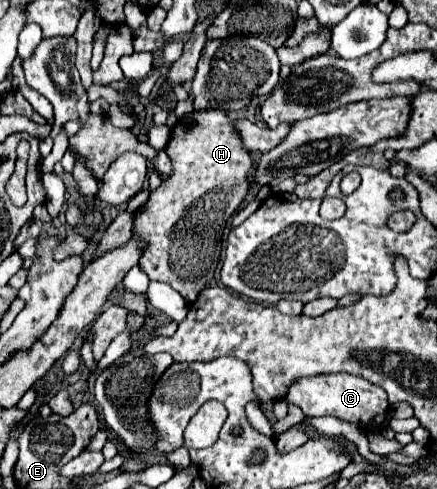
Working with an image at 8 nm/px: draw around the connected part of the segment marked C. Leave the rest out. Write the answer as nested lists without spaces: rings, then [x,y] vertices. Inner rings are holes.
[[[317,375],[311,379],[299,379],[299,383],[291,385],[291,391],[287,391],[285,399],[289,403],[295,403],[303,409],[303,413],[313,415],[313,417],[337,417],[343,419],[347,423],[357,425],[359,429],[363,429],[365,433],[371,433],[375,427],[373,419],[377,415],[385,415],[391,409],[391,403],[387,401],[387,393],[369,383],[363,377],[355,377],[355,375]]]

